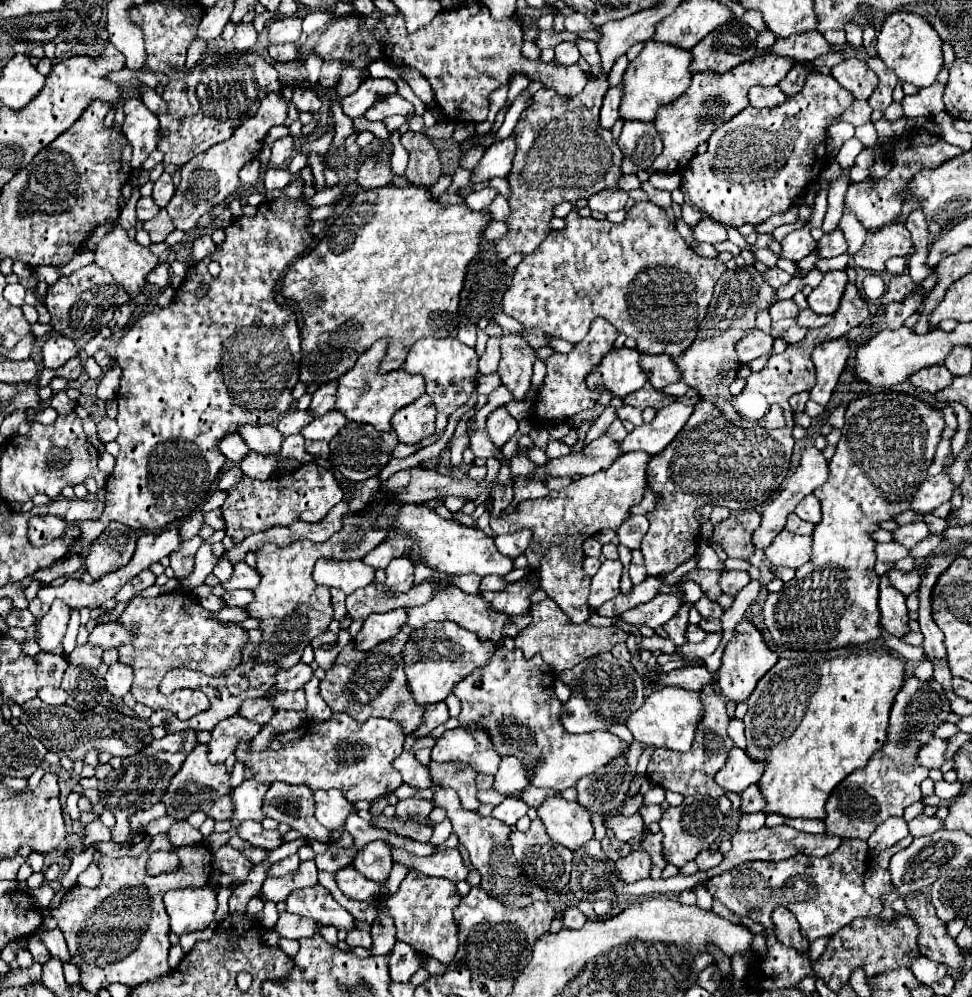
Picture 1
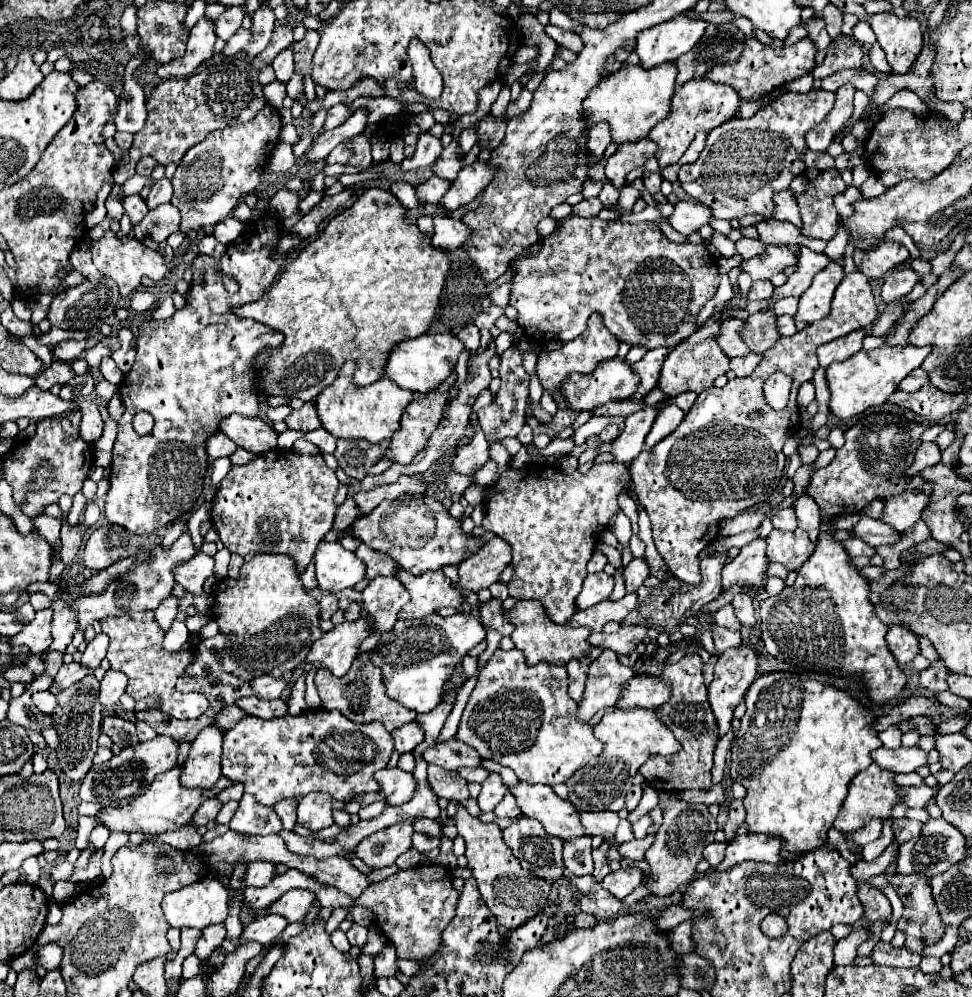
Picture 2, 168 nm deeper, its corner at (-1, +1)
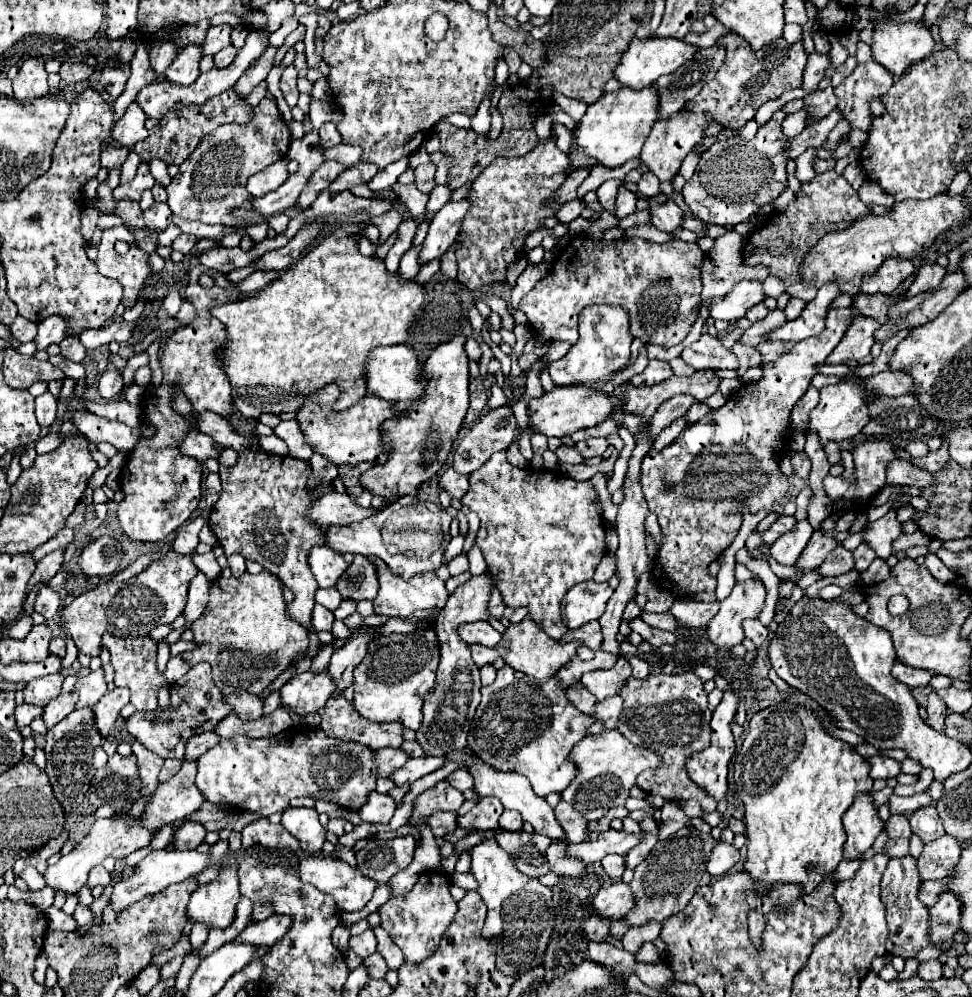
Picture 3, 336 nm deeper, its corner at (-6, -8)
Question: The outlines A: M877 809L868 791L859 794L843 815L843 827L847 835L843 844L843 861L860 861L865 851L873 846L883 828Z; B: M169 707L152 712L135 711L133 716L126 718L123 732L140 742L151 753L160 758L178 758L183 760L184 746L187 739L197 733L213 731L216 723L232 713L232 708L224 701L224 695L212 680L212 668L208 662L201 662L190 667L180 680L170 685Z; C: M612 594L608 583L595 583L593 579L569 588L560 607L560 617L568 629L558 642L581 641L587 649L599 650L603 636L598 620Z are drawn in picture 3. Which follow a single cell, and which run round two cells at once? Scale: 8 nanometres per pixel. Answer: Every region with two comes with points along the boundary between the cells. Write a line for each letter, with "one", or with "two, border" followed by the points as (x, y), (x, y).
A: one
B: one
C: two, border (597, 620), (588, 621), (578, 628), (568, 629)

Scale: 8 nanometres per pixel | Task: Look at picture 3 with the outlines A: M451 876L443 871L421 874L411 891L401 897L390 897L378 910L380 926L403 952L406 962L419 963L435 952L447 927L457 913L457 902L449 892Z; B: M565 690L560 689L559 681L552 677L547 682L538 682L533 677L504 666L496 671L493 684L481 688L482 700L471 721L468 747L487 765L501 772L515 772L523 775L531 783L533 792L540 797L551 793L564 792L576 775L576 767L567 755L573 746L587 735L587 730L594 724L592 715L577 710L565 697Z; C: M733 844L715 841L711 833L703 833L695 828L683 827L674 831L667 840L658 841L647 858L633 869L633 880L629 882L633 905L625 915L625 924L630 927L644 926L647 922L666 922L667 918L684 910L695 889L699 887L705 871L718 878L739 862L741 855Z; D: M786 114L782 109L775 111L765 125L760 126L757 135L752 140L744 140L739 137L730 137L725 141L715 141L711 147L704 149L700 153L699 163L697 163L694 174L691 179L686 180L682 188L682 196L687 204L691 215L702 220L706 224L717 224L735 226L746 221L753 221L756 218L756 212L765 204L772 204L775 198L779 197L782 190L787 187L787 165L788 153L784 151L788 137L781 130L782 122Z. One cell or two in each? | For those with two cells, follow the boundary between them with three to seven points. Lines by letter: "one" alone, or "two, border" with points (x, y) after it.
A: one
B: one
C: two, border (718, 842), (710, 851), (706, 861), (706, 870)
D: one

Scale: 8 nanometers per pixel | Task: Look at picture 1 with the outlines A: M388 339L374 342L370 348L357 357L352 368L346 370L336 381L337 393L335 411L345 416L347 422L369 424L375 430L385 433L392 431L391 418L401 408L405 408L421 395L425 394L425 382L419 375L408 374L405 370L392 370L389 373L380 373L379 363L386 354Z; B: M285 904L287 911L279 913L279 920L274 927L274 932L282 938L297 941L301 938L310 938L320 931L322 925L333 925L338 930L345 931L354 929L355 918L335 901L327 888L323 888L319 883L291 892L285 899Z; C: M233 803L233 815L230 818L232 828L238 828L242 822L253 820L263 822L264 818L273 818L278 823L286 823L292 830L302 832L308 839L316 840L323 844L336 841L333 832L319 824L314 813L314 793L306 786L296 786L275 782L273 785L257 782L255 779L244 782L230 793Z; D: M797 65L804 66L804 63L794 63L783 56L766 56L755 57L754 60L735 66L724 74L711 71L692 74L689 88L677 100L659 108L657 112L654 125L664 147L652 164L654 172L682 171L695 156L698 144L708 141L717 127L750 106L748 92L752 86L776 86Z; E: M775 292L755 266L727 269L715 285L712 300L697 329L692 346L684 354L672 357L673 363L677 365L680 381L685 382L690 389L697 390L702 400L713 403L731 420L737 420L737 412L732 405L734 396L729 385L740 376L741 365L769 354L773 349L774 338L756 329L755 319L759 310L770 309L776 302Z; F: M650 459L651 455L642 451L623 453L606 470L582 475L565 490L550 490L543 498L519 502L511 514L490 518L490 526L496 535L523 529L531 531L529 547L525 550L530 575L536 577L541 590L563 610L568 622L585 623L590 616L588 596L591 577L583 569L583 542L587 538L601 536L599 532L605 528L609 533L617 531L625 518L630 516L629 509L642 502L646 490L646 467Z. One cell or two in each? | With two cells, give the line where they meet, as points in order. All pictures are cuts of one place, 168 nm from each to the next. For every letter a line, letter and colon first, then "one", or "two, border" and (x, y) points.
A: one
B: two, border (286, 911), (295, 913), (298, 916), (309, 917), (320, 926)
C: two, border (270, 785), (264, 793), (261, 806), (262, 811), (266, 815)
D: one
E: two, border (755, 329), (748, 331), (735, 344), (736, 355), (741, 364)
F: one

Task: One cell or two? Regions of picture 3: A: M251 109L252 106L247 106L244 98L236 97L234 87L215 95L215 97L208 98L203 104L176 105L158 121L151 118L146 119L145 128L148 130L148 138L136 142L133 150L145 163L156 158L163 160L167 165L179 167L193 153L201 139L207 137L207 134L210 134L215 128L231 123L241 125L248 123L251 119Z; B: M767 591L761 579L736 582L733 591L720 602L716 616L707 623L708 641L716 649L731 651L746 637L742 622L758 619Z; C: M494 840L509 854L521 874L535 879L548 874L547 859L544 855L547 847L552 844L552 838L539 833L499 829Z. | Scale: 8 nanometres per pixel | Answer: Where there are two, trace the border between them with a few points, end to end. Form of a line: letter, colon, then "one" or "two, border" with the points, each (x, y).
A: one
B: one
C: one

